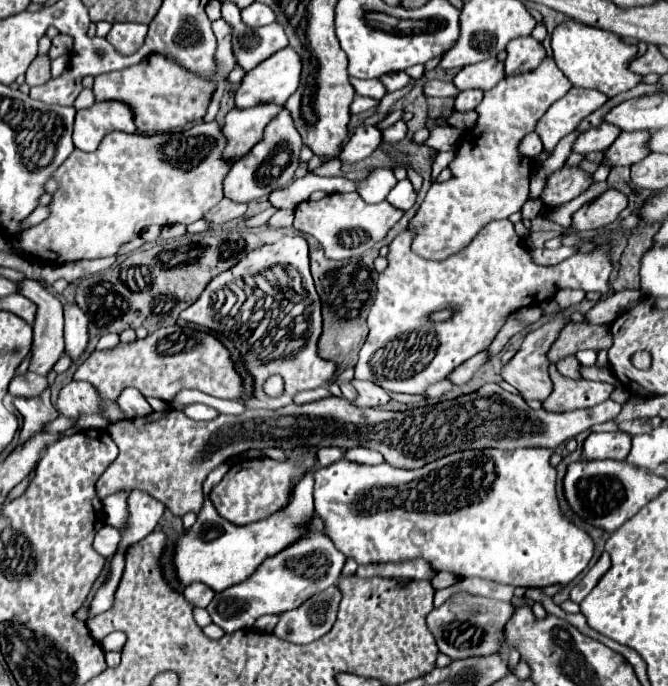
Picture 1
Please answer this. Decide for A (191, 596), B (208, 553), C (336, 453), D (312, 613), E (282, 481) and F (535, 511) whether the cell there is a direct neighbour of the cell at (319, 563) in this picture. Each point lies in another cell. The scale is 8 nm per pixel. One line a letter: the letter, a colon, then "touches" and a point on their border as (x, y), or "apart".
A: touches (211, 600)
B: touches (263, 562)
C: apart
D: touches (307, 599)
E: apart
F: touches (333, 544)

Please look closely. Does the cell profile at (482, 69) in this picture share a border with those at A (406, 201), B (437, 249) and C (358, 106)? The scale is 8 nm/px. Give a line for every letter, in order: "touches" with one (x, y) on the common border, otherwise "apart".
A: apart
B: touches (496, 84)
C: apart

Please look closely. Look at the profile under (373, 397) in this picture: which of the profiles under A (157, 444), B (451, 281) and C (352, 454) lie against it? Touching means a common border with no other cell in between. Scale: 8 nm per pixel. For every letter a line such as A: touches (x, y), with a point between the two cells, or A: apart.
A: touches (364, 407)
B: touches (374, 383)
C: apart

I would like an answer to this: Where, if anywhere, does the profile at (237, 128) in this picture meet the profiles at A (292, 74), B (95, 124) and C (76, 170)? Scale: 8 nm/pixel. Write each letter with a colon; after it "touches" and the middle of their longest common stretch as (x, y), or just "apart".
A: touches (260, 103)
B: apart
C: touches (224, 145)

